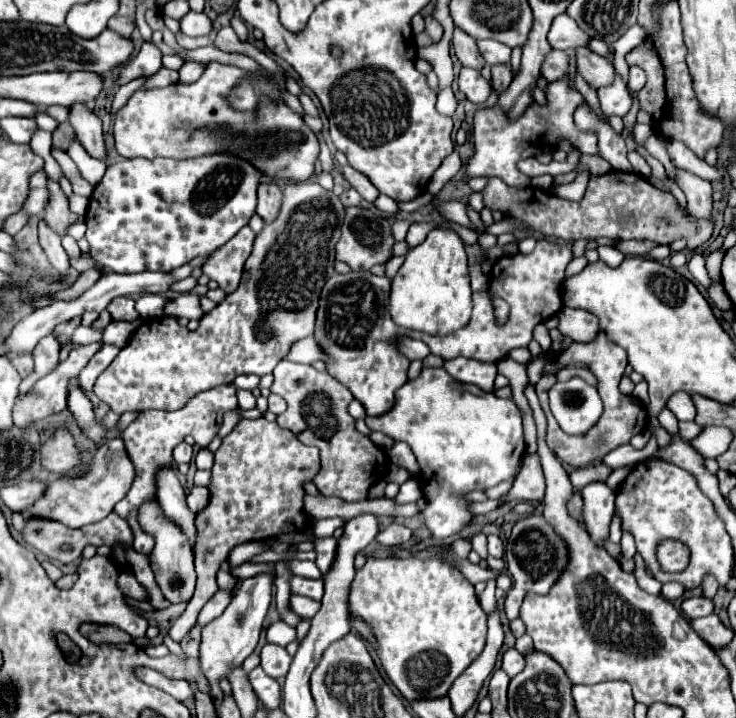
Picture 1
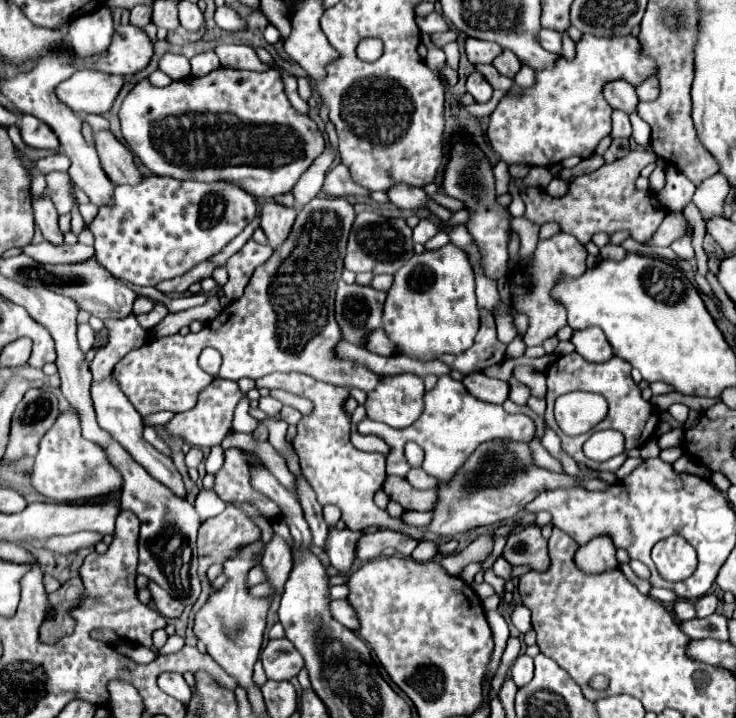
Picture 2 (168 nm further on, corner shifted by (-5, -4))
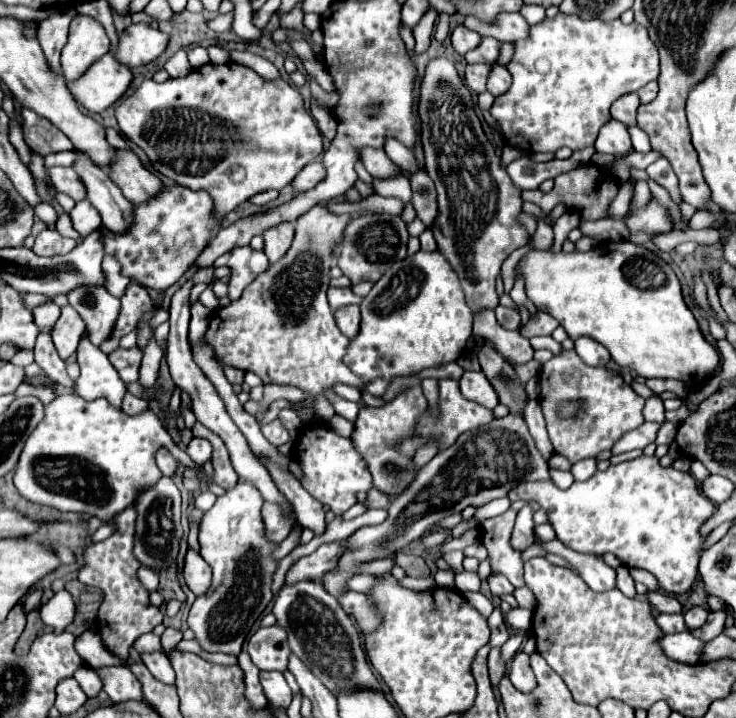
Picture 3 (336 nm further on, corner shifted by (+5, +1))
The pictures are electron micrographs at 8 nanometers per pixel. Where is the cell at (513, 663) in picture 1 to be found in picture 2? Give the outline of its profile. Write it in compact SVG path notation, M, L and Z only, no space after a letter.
M521 654L511 666L511 678L519 688L529 684L533 680L533 658L527 654Z

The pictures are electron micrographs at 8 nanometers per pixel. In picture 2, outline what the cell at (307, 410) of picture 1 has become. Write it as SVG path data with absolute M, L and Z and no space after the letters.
M287 372L287 374L269 374L257 380L257 388L283 388L287 392L293 392L297 396L305 396L315 404L313 414L303 416L303 420L297 426L297 438L293 440L293 448L299 456L301 472L307 478L307 482L317 492L319 504L335 504L341 508L343 516L341 520L351 530L363 530L367 526L387 526L391 530L403 532L413 536L415 540L423 540L422 533L413 526L407 526L403 520L391 518L385 510L379 510L373 502L373 496L377 490L383 488L383 482L387 478L385 474L385 456L377 452L361 452L349 442L349 416L343 410L343 402L349 396L345 388L337 388L325 382L311 380L311 376L305 376L301 372Z

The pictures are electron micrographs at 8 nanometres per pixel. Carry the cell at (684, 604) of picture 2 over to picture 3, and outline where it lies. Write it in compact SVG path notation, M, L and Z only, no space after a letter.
M649 591L647 601L661 613L683 613L683 605L673 595L665 595L661 591Z

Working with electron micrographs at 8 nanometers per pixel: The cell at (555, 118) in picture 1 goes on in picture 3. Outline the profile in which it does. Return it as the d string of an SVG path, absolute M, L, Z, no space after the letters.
M557 13L555 19L545 19L531 27L529 39L515 43L515 55L507 65L513 83L507 93L495 97L489 113L497 121L497 133L505 145L517 147L525 153L555 153L559 147L573 151L591 147L597 131L609 121L609 107L613 99L633 93L659 77L659 53L655 43L645 33L645 27L631 23L623 25L619 19L601 23L597 19L581 21L575 15Z

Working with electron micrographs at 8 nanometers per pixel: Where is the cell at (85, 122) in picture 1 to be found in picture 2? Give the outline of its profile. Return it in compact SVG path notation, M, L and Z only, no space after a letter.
M97 132L95 148L103 170L115 184L139 184L139 180L143 180L143 174L135 166L133 152L123 146L111 132Z

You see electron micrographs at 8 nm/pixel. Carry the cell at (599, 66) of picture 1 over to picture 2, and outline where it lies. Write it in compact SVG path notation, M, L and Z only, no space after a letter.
M625 80L609 82L605 86L605 100L615 110L621 110L621 112L627 112L627 114L633 114L637 110L637 104L639 104L635 88L631 84L627 84Z

